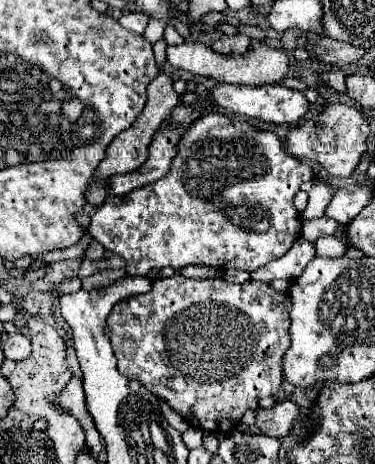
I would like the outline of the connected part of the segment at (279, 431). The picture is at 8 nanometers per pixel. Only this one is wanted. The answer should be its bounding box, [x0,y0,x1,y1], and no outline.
[256,399,298,437]

